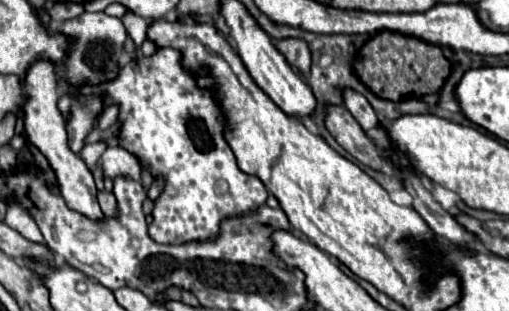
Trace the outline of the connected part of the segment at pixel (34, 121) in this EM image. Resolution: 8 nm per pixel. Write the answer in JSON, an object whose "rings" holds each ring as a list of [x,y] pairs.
{"rings":[[[39,60],[35,62],[29,70],[27,70],[27,78],[25,78],[25,88],[23,88],[29,96],[29,100],[25,102],[25,130],[29,134],[29,140],[45,154],[45,158],[49,160],[55,176],[57,176],[57,184],[61,190],[61,196],[65,200],[65,204],[83,214],[89,220],[103,220],[103,212],[97,204],[97,188],[95,188],[95,180],[93,174],[89,172],[89,168],[85,166],[85,162],[79,158],[79,154],[73,154],[67,146],[67,132],[65,132],[65,122],[63,116],[57,108],[57,76],[55,76],[55,66],[51,62]]]}

